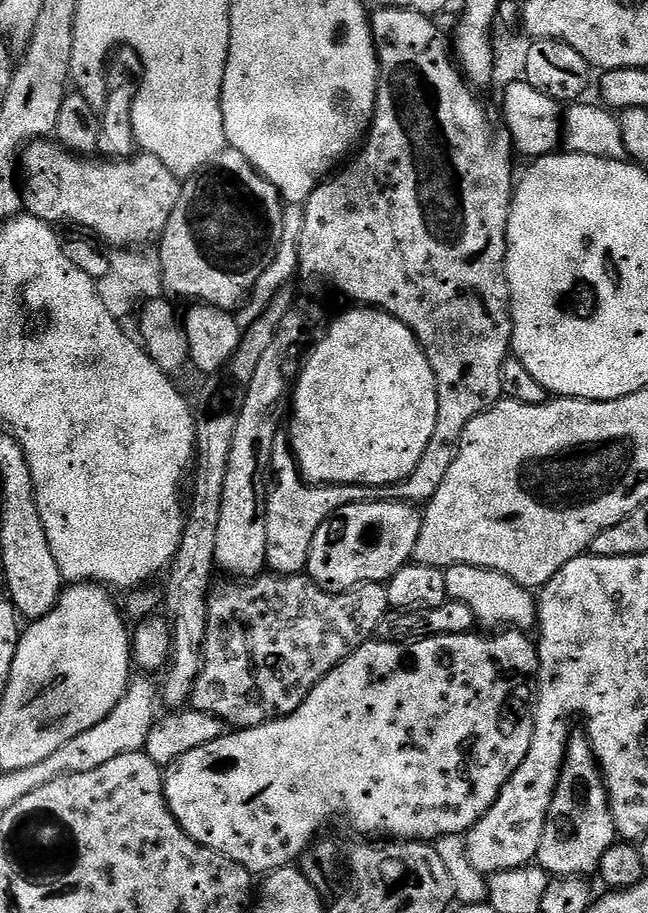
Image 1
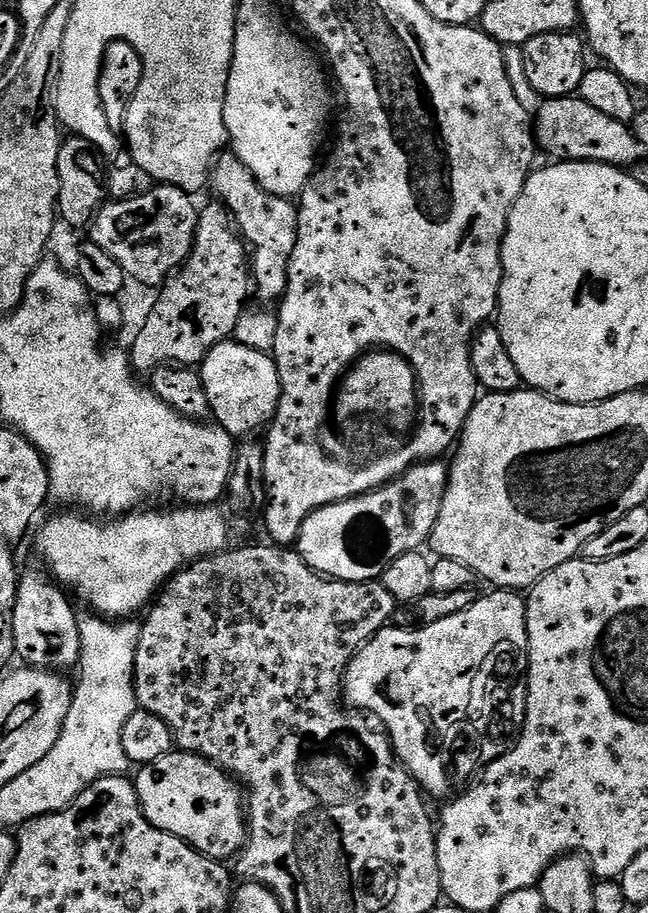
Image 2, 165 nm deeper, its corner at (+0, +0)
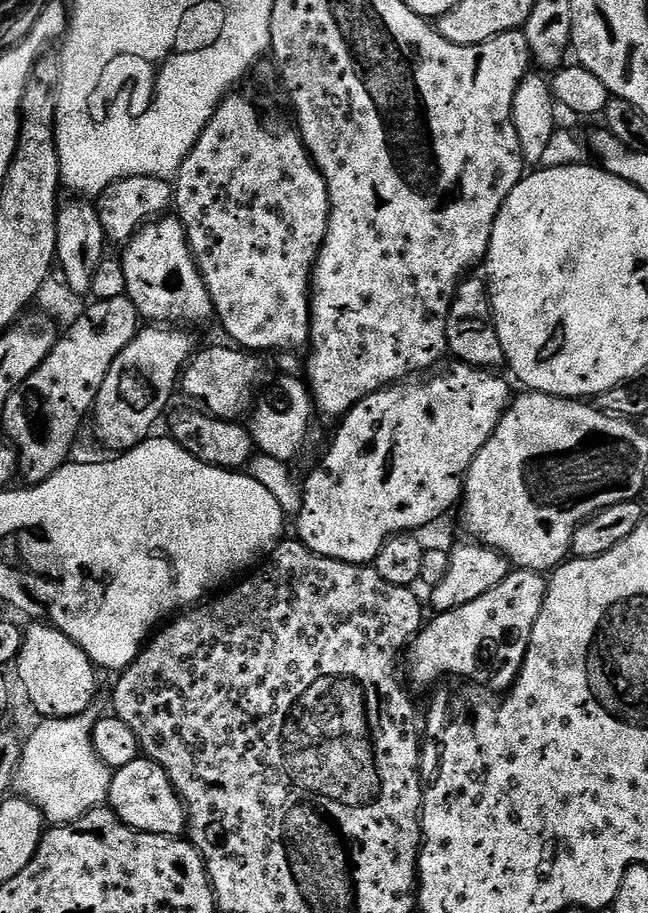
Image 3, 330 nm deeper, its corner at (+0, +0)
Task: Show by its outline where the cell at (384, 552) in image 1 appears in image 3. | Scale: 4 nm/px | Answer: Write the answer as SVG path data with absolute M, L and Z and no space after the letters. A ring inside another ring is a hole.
M459 362L451 363L445 363L443 367L433 371L427 378L412 378L407 382L397 382L389 384L387 388L380 388L377 392L372 392L366 398L362 398L342 417L339 421L340 429L337 430L336 437L333 438L332 445L328 448L328 453L321 458L320 465L309 474L308 481L305 479L302 484L304 501L299 516L294 520L297 532L295 535L301 544L305 544L307 548L314 550L314 554L319 556L351 564L371 565L376 559L378 550L382 550L382 546L392 536L419 533L421 531L419 528L434 523L439 516L446 515L455 504L457 507L461 503L464 495L464 478L468 475L478 450L482 450L482 446L486 446L486 442L490 442L490 434L494 434L498 422L504 417L504 411L508 409L514 392L508 389L508 384L502 377L496 376L500 374L495 371L487 368L475 368Z

